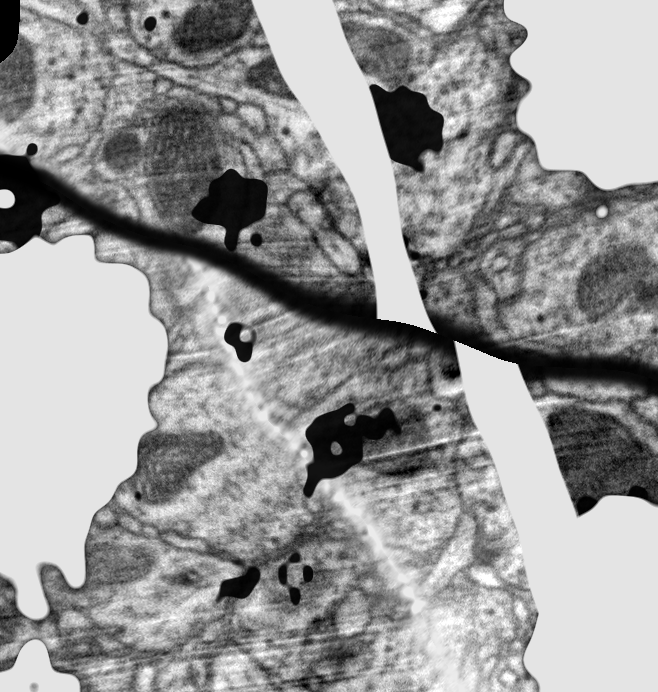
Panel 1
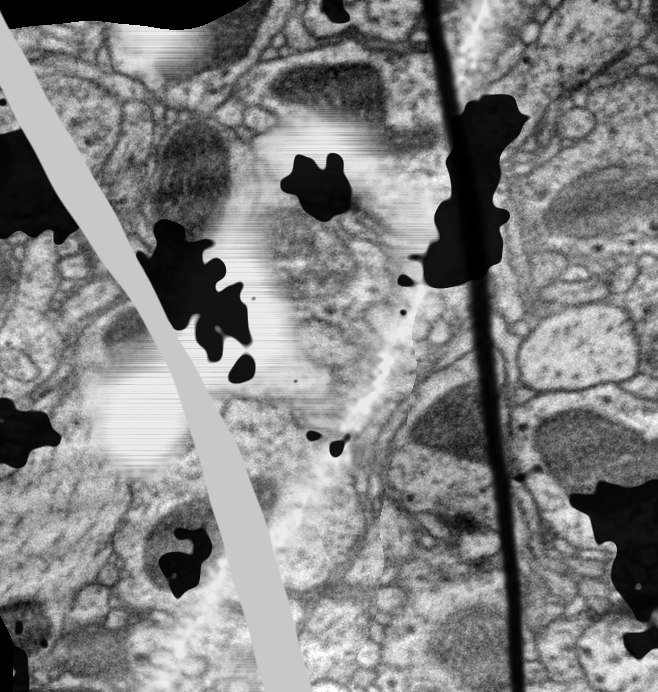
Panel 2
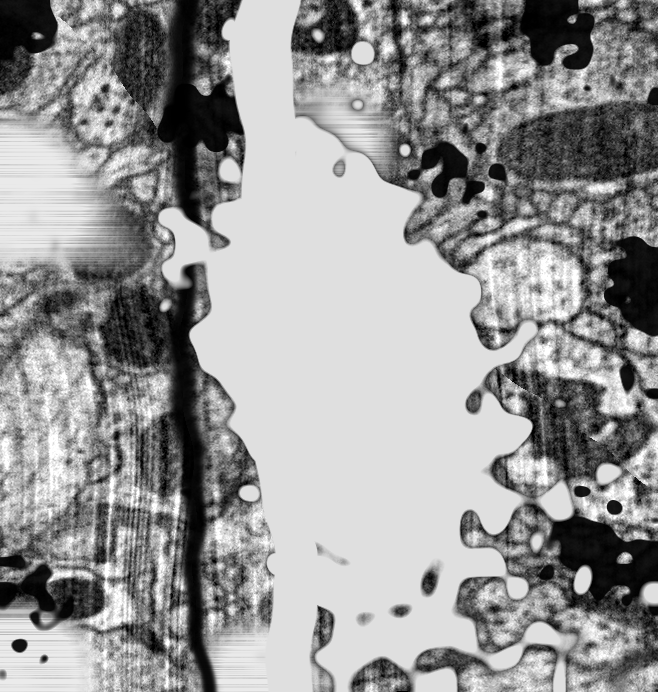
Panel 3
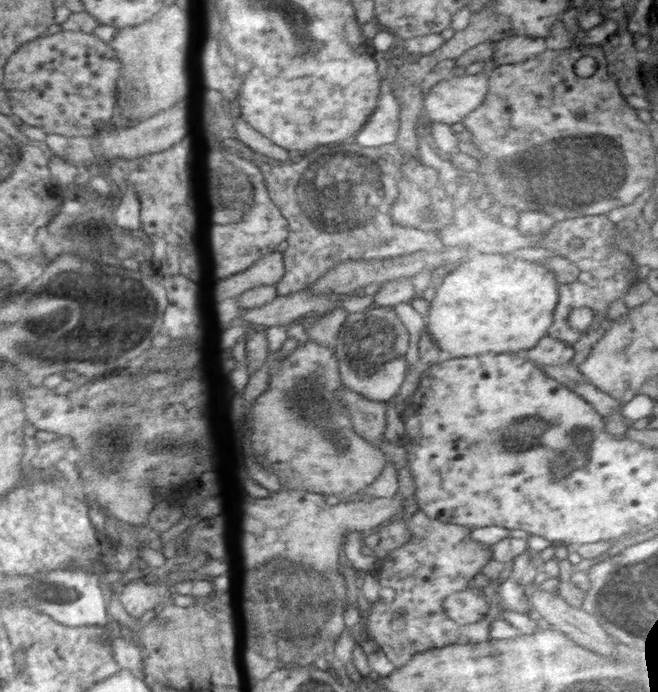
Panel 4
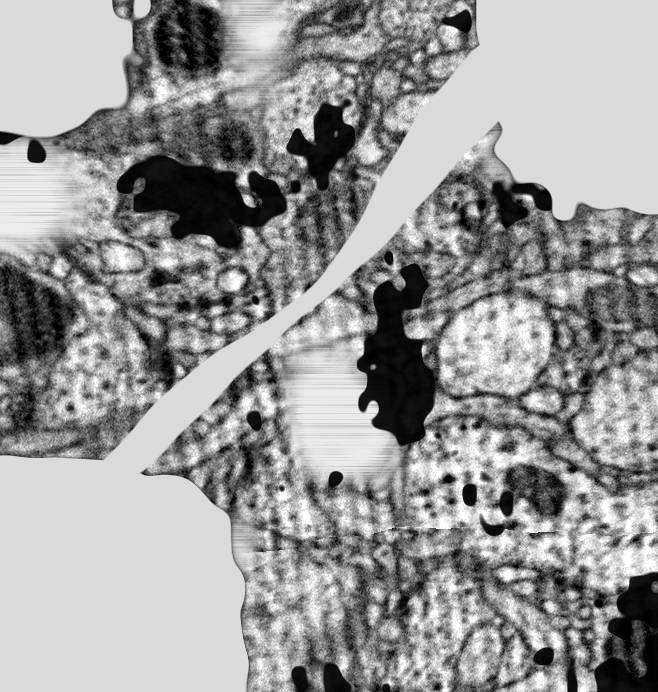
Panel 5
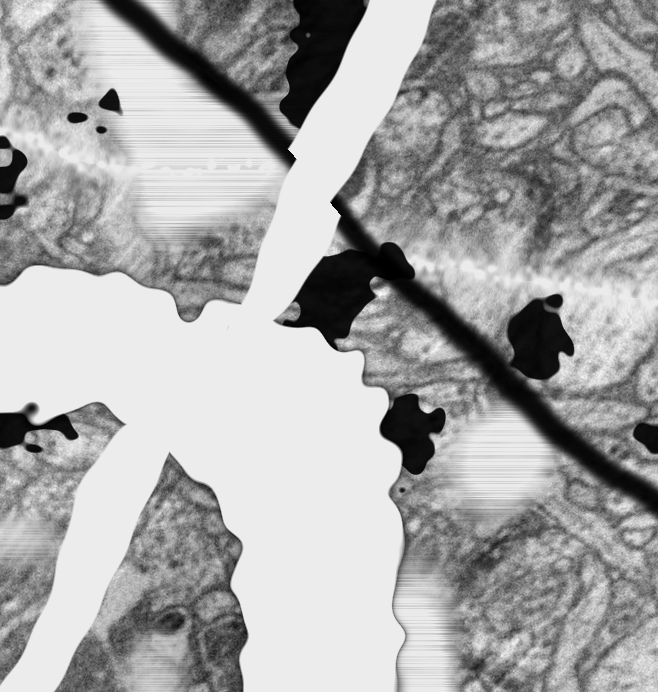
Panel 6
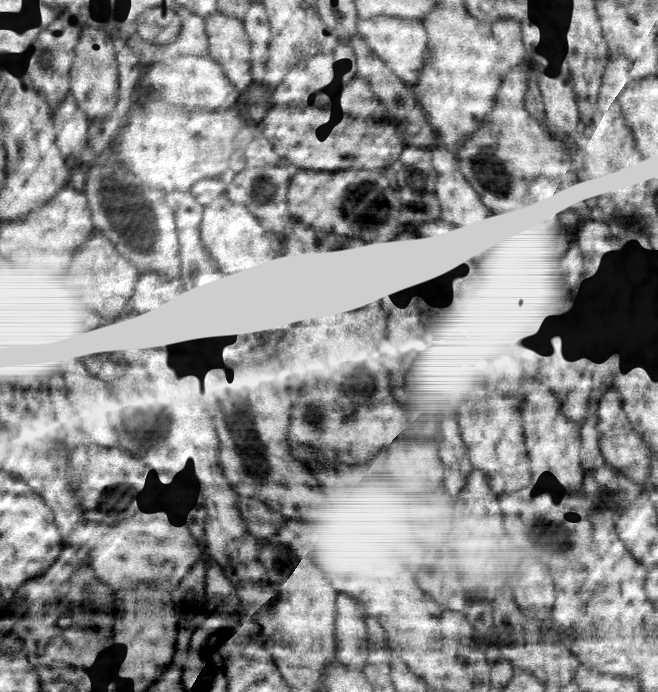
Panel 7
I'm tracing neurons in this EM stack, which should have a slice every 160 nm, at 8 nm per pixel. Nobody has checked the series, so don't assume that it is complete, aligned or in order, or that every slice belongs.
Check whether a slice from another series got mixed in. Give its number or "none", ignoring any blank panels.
7

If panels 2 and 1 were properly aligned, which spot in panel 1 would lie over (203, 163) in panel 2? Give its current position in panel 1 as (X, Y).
(201, 138)

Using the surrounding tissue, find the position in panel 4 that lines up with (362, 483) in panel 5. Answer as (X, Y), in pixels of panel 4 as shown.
(361, 434)

